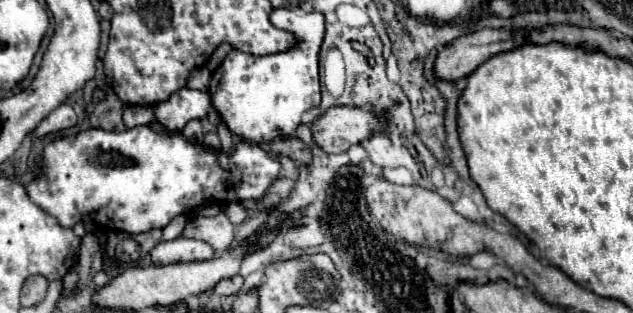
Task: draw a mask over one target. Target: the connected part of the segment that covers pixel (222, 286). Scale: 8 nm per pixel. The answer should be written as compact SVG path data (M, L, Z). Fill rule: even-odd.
M240 275L230 277L230 279L224 279L224 281L220 281L214 287L214 295L220 295L220 297L222 295L236 295L242 289L242 283L244 283L244 279Z

